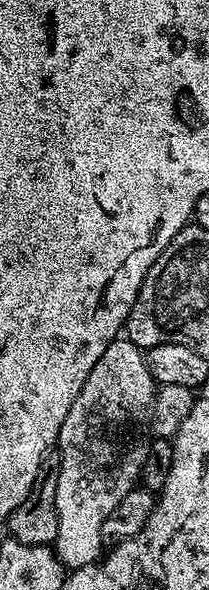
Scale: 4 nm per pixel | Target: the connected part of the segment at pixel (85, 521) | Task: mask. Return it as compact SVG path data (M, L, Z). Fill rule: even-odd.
M119 337L114 339L100 353L100 361L92 365L92 373L84 381L84 389L76 393L76 401L72 401L72 409L68 409L68 417L64 417L64 425L60 425L56 454L58 456L58 476L56 477L56 537L53 549L58 554L63 568L86 567L96 563L104 554L102 526L112 512L128 497L130 491L139 486L142 474L143 456L134 451L122 448L122 439L118 430L125 423L133 421L137 415L145 416L154 402L156 384L152 373L148 373L146 356L143 348L134 344L131 339Z

